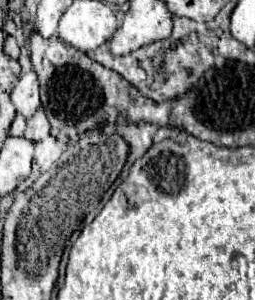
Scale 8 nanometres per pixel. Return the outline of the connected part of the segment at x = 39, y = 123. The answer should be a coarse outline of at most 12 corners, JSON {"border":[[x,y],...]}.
{"border":[[42,107],[28,121],[24,137],[38,143],[50,133]]}

